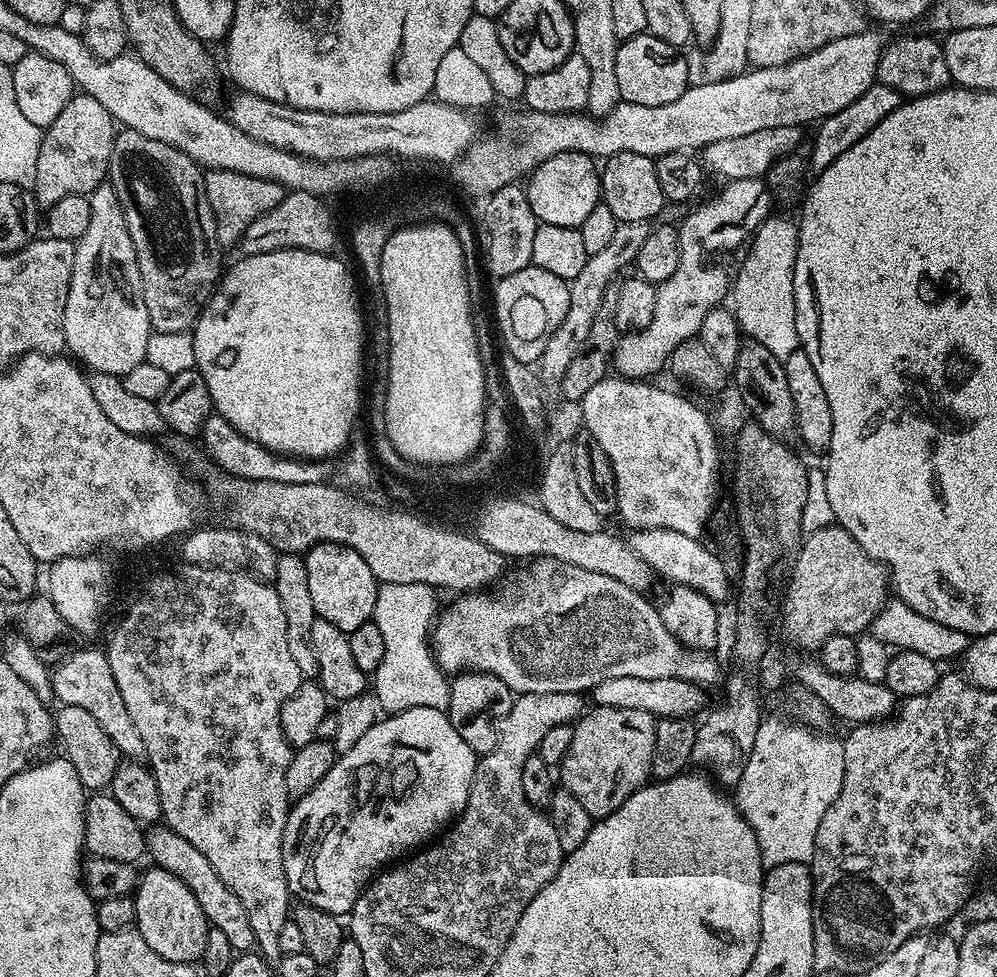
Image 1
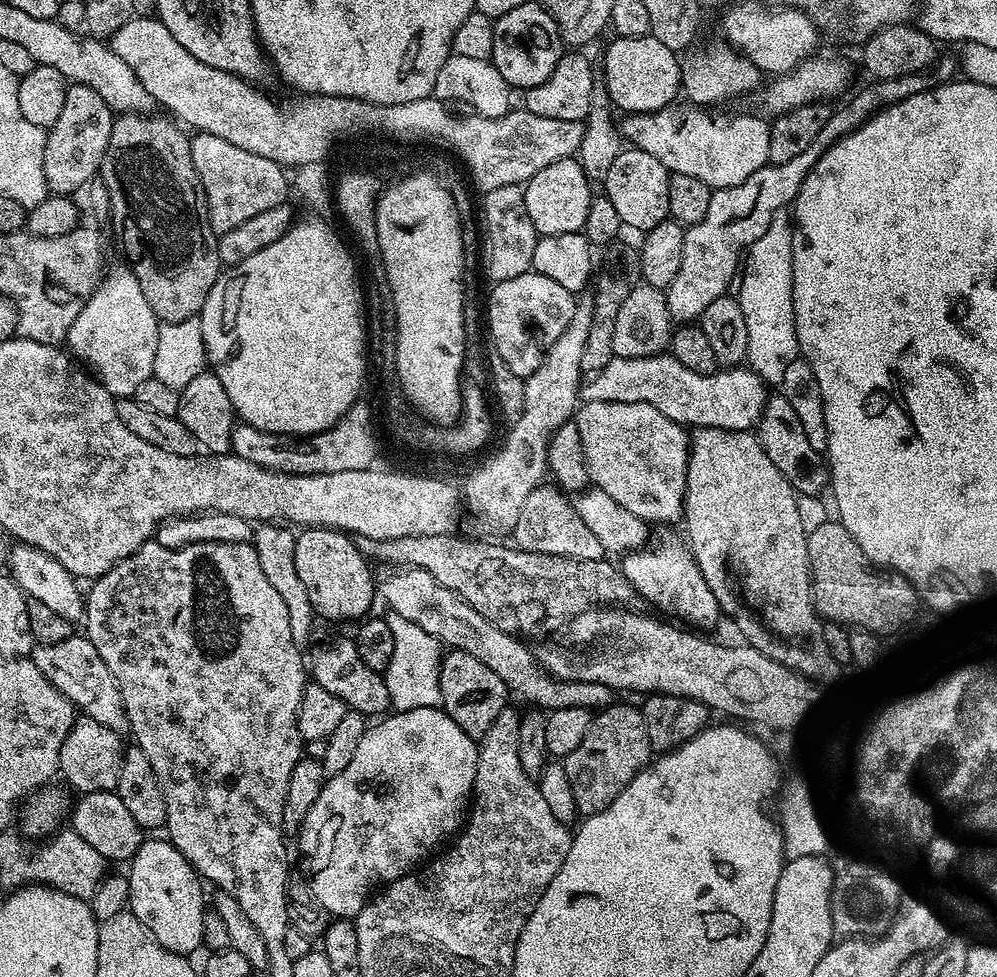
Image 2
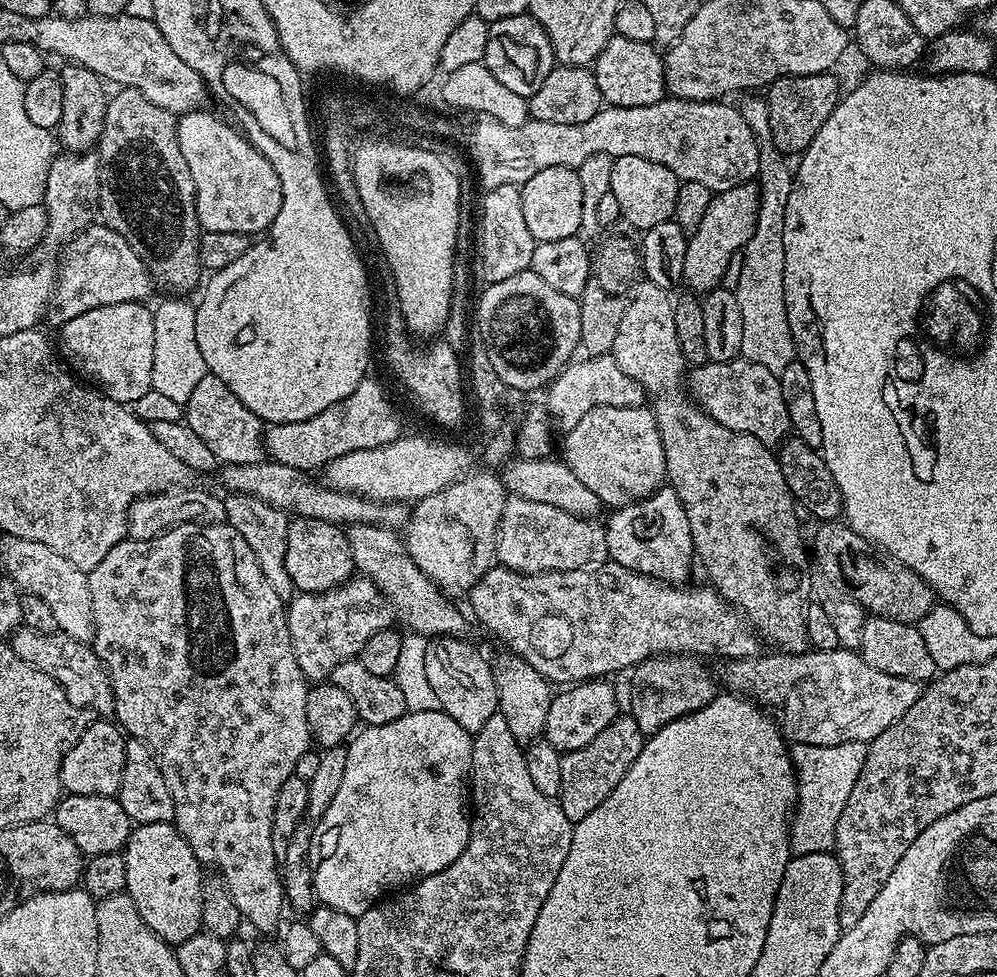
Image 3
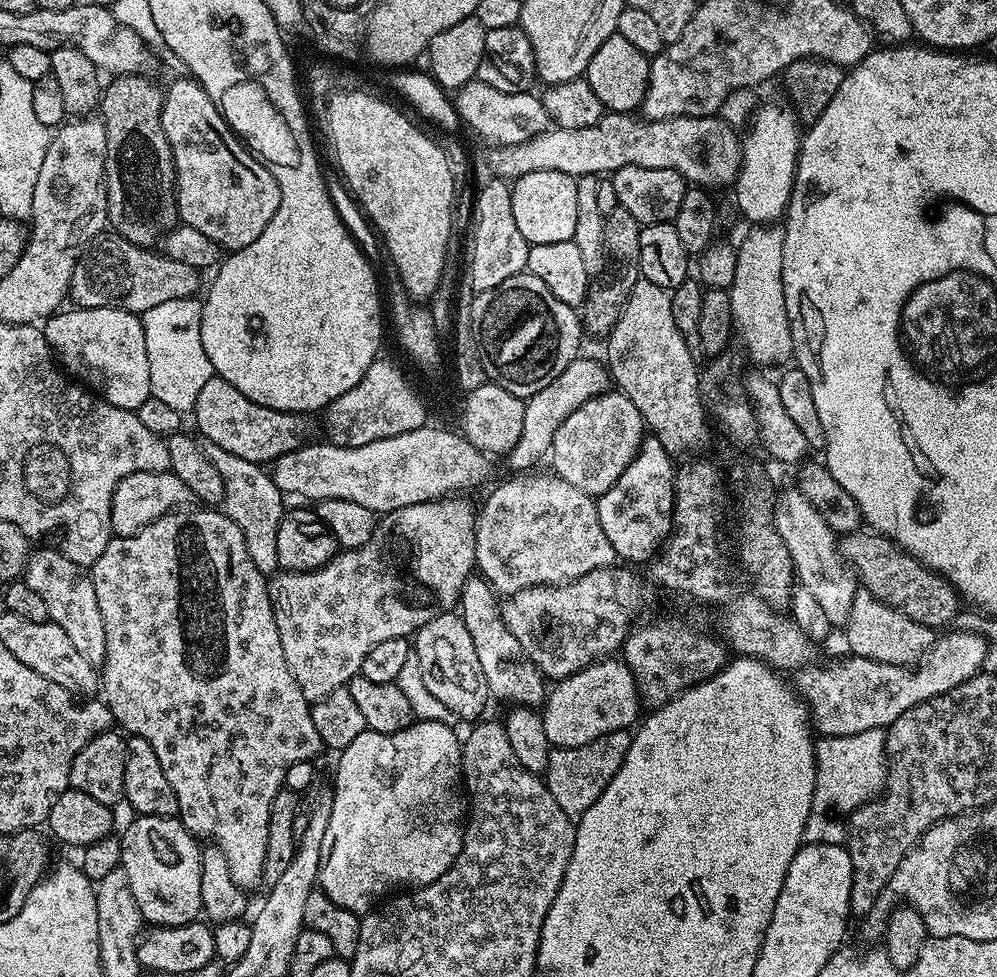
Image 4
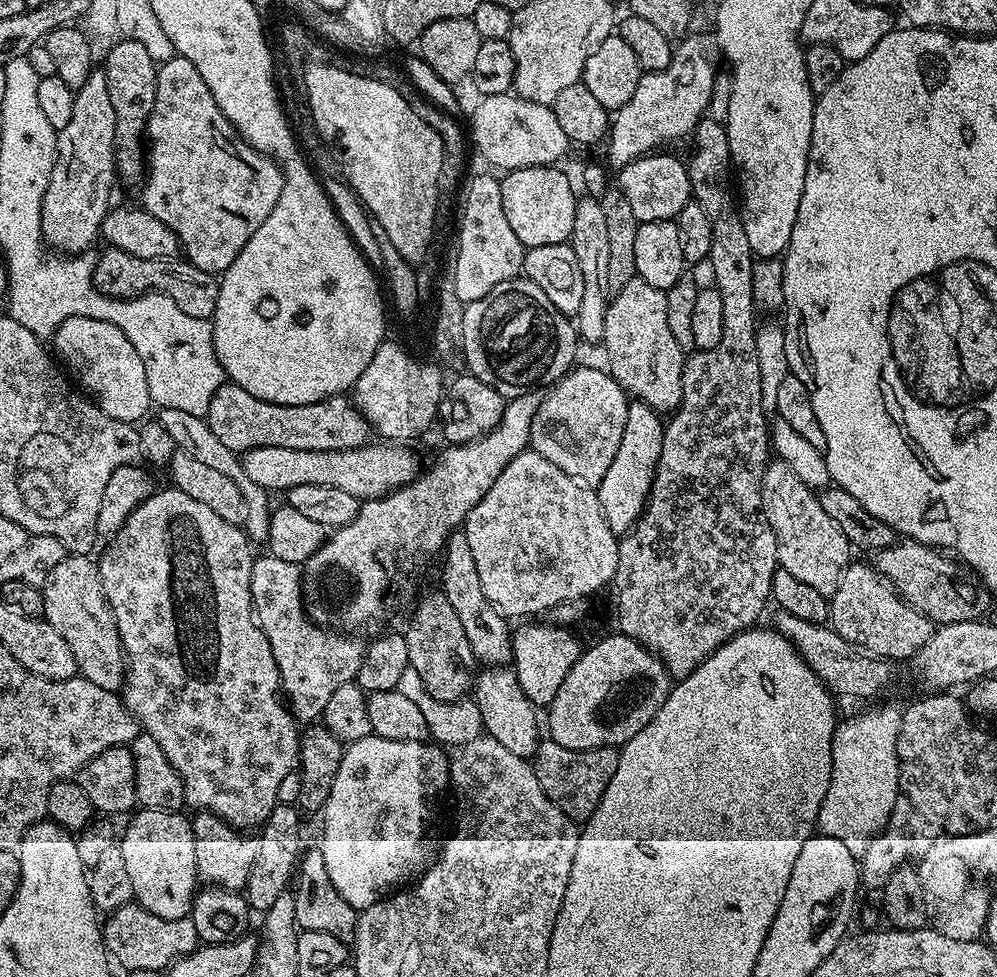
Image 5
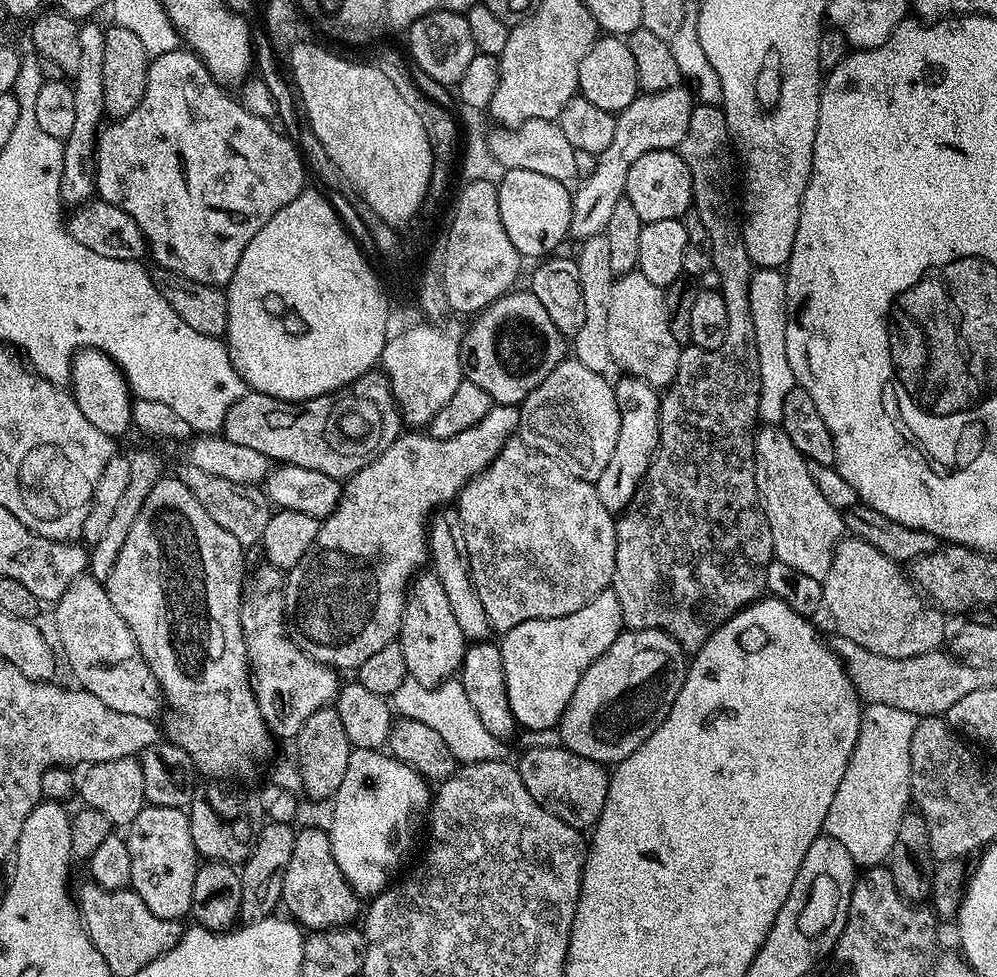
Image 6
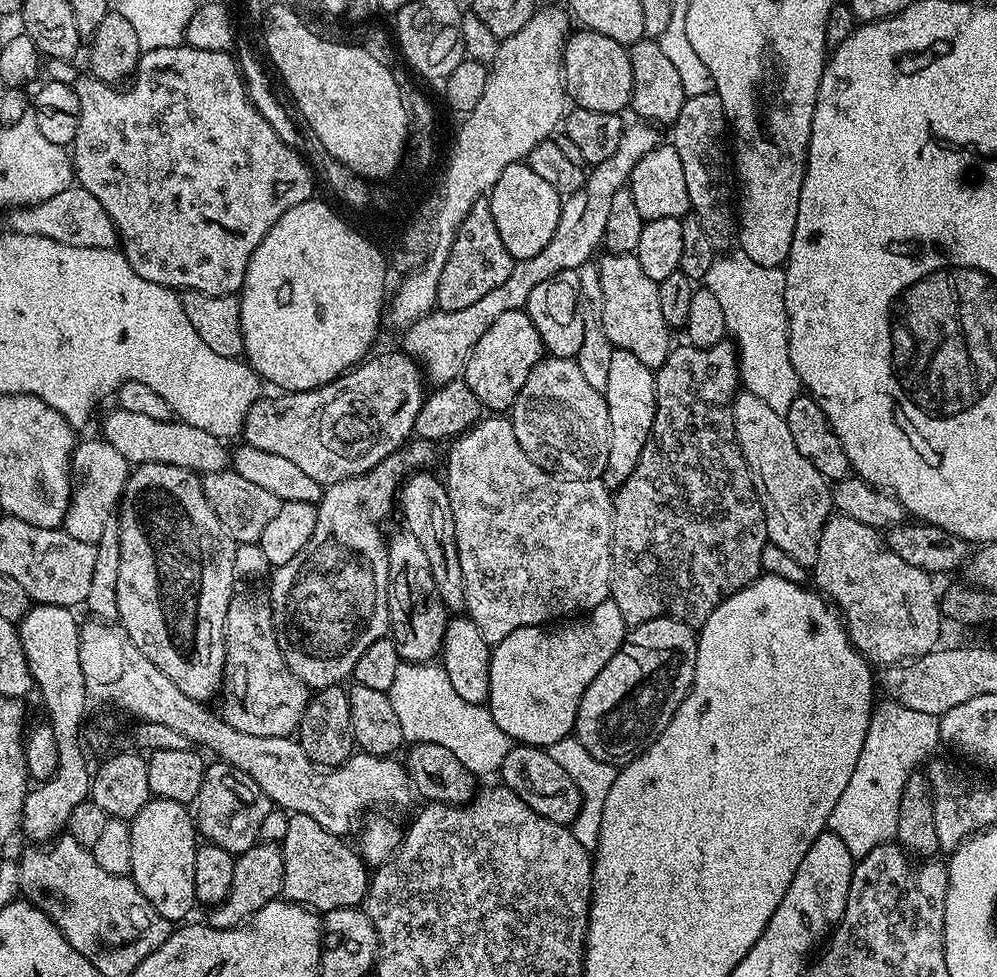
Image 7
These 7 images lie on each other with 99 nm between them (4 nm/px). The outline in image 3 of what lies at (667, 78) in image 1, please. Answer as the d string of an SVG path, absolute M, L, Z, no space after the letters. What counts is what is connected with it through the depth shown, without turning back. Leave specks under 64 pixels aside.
M615 34L608 37L606 46L602 46L594 61L598 90L602 90L605 105L614 108L650 106L665 99L664 56L655 50L652 44L646 42L634 42Z

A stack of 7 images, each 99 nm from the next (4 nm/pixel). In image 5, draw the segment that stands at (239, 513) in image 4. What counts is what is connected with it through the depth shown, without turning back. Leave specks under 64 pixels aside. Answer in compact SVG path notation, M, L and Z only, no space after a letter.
M163 408L159 411L158 419L160 424L169 431L170 438L174 439L179 451L194 454L194 458L198 458L198 462L206 462L206 466L211 466L214 470L226 474L226 478L233 480L238 486L238 490L242 490L242 498L246 502L246 514L242 525L244 533L248 535L249 541L253 545L263 545L270 534L270 518L272 517L272 508L270 503L268 504L268 499L270 499L268 489L258 486L254 482L250 482L250 478L246 478L241 457L237 453L231 452L215 437L205 417L173 408Z

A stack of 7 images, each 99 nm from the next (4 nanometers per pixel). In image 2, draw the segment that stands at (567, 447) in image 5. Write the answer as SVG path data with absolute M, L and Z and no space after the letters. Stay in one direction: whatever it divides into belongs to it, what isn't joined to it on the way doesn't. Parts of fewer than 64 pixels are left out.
M642 402L581 403L574 423L578 426L578 434L582 434L582 454L595 487L606 490L606 494L610 494L618 506L626 506L630 514L638 514L638 518L656 522L655 525L668 526L673 523L671 520L679 521L683 517L690 443L685 425L675 424L666 418L666 414L662 414L662 410L654 410L654 406Z

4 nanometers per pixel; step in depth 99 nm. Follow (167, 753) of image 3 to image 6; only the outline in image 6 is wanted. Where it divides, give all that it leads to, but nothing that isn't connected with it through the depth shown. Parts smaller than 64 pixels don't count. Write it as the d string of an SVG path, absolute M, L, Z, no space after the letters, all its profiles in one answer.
M168 474L157 480L146 494L146 502L142 502L142 510L138 510L138 518L134 518L134 526L130 526L130 534L126 534L126 543L122 545L122 551L118 554L118 562L114 562L114 570L110 570L106 581L108 597L110 602L114 602L114 610L118 610L126 626L130 626L130 634L134 634L138 642L138 650L142 658L146 658L154 678L160 683L160 691L164 693L167 707L169 709L172 707L176 711L168 720L168 728L166 724L167 739L177 744L182 750L186 750L186 754L190 754L197 773L204 778L228 778L224 776L230 775L231 772L240 772L243 768L250 767L252 760L262 760L270 755L272 743L274 743L274 737L268 731L256 701L254 680L250 675L248 663L248 651L242 634L240 591L246 575L244 552L246 552L245 545L240 544L238 538L230 534L230 530L222 530L222 526L218 526L218 522L214 522L214 518L206 514L202 502L198 502L198 498L194 498L194 494L190 494L190 490L182 486L180 479Z

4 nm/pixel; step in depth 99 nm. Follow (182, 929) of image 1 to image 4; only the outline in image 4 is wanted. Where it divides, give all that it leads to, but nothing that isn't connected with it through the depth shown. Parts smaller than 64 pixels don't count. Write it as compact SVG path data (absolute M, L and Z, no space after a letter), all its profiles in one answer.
M137 815L135 819L120 836L120 862L126 870L126 878L130 878L130 890L134 890L138 910L152 926L165 928L189 924L202 912L202 848L197 837L186 831L179 819L171 816Z

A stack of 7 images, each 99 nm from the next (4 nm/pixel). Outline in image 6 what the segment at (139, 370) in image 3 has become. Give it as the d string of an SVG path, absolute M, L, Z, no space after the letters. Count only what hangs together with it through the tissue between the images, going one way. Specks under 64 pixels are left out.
M80 349L72 359L70 390L78 402L79 410L98 430L118 438L132 424L133 397L127 377L111 356L99 349Z

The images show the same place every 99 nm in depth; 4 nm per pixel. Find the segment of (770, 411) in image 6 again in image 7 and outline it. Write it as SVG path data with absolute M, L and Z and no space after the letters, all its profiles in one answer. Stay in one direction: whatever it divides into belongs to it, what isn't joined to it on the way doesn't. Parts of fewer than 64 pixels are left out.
M739 250L729 251L715 257L710 270L704 275L703 287L718 298L722 305L722 314L726 314L728 336L734 341L740 366L740 383L752 395L783 414L790 410L790 402L802 394L802 385L794 370L794 362L790 362L790 346L788 345L788 307L786 306L786 278L784 268L774 266L758 266L751 258Z

